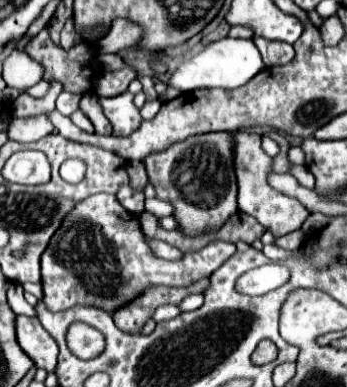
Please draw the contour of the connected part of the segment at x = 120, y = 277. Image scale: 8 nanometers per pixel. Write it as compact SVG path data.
M93 195L77 203L63 217L61 227L53 233L41 255L43 301L51 311L63 311L83 303L113 313L151 285L187 287L201 277L209 277L229 257L231 247L225 241L215 241L201 251L187 253L179 261L159 259L143 241L143 229L137 217L125 211L113 195Z

